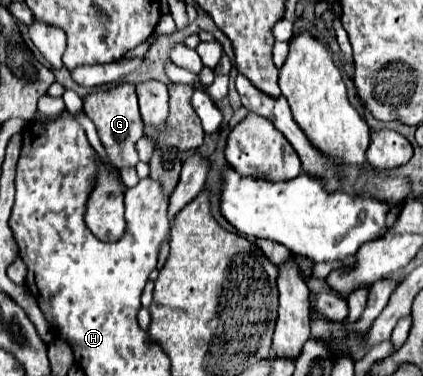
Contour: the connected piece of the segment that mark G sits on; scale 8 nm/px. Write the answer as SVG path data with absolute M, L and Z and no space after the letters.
M120 84L110 90L98 90L84 98L84 112L94 122L100 142L116 168L134 168L138 164L138 152L134 144L144 136L144 124L138 112L138 98L134 84Z

